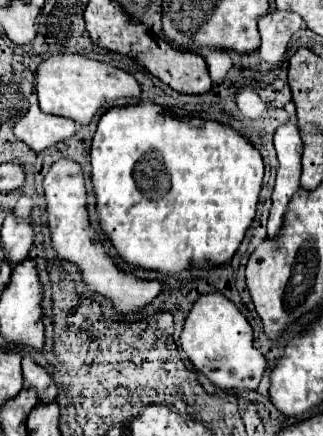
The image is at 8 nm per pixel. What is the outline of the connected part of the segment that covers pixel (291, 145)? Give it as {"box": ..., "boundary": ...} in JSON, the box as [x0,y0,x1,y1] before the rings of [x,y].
{"box":[267,122,303,238],"boundary":[[[287,122],[279,126],[275,132],[275,150],[277,150],[277,180],[275,180],[275,190],[273,190],[273,206],[267,222],[269,238],[279,234],[283,228],[285,220],[285,210],[287,204],[291,202],[293,194],[299,190],[299,176],[301,176],[301,150],[303,142],[299,138],[299,130],[293,122]]]}

